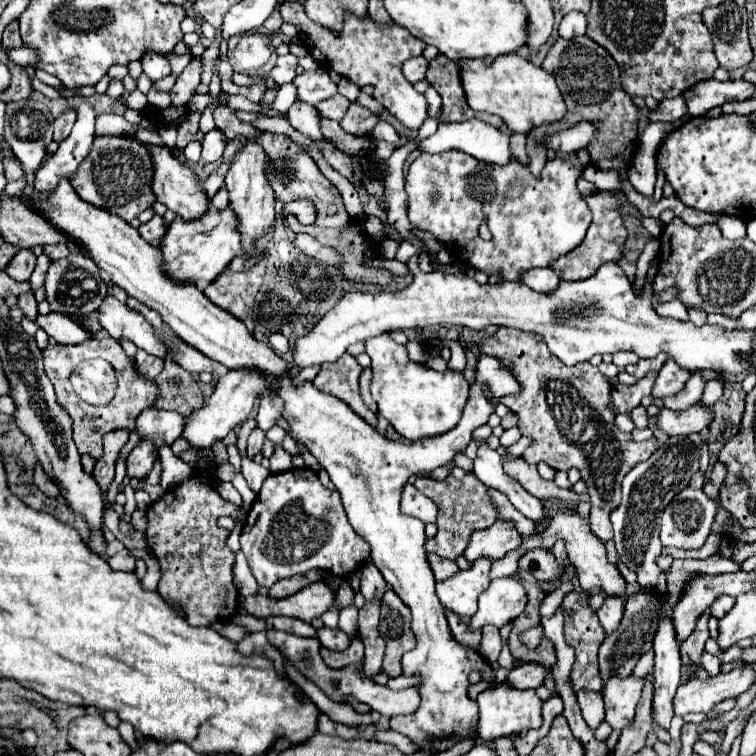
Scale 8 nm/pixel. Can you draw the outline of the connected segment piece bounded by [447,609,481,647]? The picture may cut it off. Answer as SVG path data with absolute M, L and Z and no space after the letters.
M447 609L447 621L449 621L449 629L451 629L457 643L461 643L465 647L477 647L479 645L481 631L471 631L467 625L467 619L455 615Z

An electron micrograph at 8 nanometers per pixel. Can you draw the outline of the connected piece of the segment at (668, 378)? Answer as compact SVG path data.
M669 359L669 361L659 369L659 377L657 377L657 381L655 381L653 395L659 397L659 399L663 399L663 397L667 397L667 395L677 395L677 393L685 387L685 383L687 383L689 377L691 377L691 373L689 373L687 369L679 367L673 359Z

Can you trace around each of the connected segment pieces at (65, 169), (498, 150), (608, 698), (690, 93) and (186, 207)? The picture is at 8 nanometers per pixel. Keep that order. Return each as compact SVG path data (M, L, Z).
M89 101L77 105L77 123L71 135L59 143L59 149L49 157L35 177L35 187L39 191L51 191L61 177L71 177L71 173L75 173L95 139L95 117L95 109Z
M471 119L471 121L463 121L463 123L441 121L435 135L419 141L419 151L443 153L443 151L449 151L449 149L457 149L457 151L463 151L463 153L467 153L467 155L471 155L471 157L475 157L479 161L485 161L489 165L507 165L515 157L513 151L511 151L509 139L511 137L507 133L503 133L497 127L487 125L487 123L479 121L479 119Z
M611 675L603 685L601 693L605 699L605 721L613 729L625 729L633 721L633 713L637 707L637 697L645 687L645 679L637 679L633 675L619 679Z
M703 81L699 85L693 85L683 93L683 99L687 103L689 117L705 117L705 113L713 107L721 107L727 101L745 101L753 95L755 85L747 81Z
M147 145L151 149L153 161L155 161L155 177L153 177L153 191L157 195L157 201L161 201L163 205L167 205L167 209L171 209L173 213L181 215L185 221L193 221L199 219L201 215L205 215L209 211L209 197L201 185L201 181L197 179L197 173L191 171L187 165L181 165L167 147L155 147L155 145Z

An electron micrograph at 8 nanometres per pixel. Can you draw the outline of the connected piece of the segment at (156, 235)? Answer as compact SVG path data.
M155 215L149 223L145 223L145 225L141 225L139 227L139 233L141 233L141 237L147 241L147 243L153 243L153 241L157 241L157 239L161 239L163 235L165 235L165 221L163 221L163 217L161 215Z

